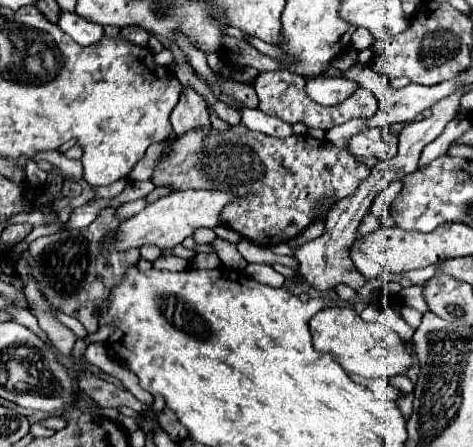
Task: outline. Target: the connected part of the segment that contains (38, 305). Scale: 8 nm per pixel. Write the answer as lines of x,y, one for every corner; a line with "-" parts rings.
28,283
28,287
24,289
24,293
26,293
28,301
34,305
30,311
36,315
40,329
48,335
50,343
52,343
62,355
68,357
78,337
76,337
68,327
64,327
64,325
52,315
52,307
50,307
48,303
42,303
42,299
38,299
38,287
34,287
34,283

